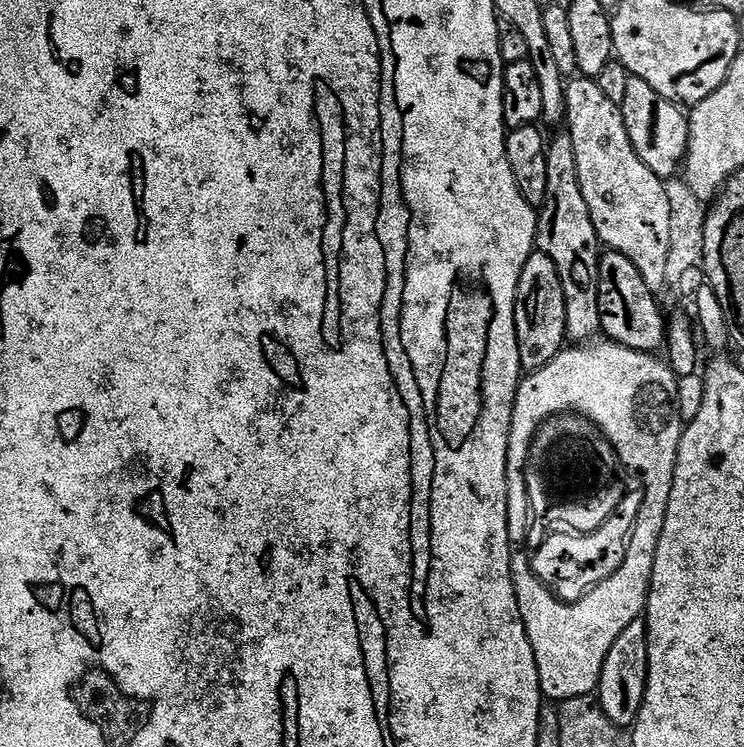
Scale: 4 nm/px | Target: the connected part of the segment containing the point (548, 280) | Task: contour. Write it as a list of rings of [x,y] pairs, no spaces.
[[[533,251],[516,287],[516,337],[520,340],[521,349],[532,348],[533,369],[543,368],[547,361],[561,351],[565,343],[563,284],[564,280],[554,261],[544,252]]]

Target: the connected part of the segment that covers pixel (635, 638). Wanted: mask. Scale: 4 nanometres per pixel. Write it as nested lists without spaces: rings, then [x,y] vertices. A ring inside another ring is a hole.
[[[643,619],[630,622],[622,634],[610,646],[610,654],[606,654],[606,662],[602,666],[598,703],[604,717],[617,729],[631,729],[635,725],[640,707],[644,701],[644,691],[648,681],[648,626]]]

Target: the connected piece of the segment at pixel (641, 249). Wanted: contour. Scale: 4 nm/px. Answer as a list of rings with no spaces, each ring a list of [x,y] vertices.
[[[570,79],[567,81],[565,87],[565,102],[567,104],[567,119],[566,119],[566,129],[572,135],[572,152],[571,155],[574,157],[574,167],[577,170],[577,178],[579,180],[579,195],[582,200],[585,200],[588,210],[586,210],[587,217],[590,218],[595,234],[599,243],[611,252],[620,253],[631,260],[636,268],[638,268],[642,278],[644,278],[644,283],[646,286],[653,290],[659,290],[659,288],[668,288],[674,282],[674,276],[671,272],[668,262],[668,202],[666,202],[665,195],[665,183],[661,180],[661,177],[658,177],[647,165],[643,163],[637,156],[635,150],[632,148],[632,140],[628,136],[628,127],[624,125],[624,114],[621,108],[621,105],[615,104],[606,98],[606,94],[602,92],[600,88],[592,88],[592,85],[596,82],[594,79],[590,84],[574,84]]]

